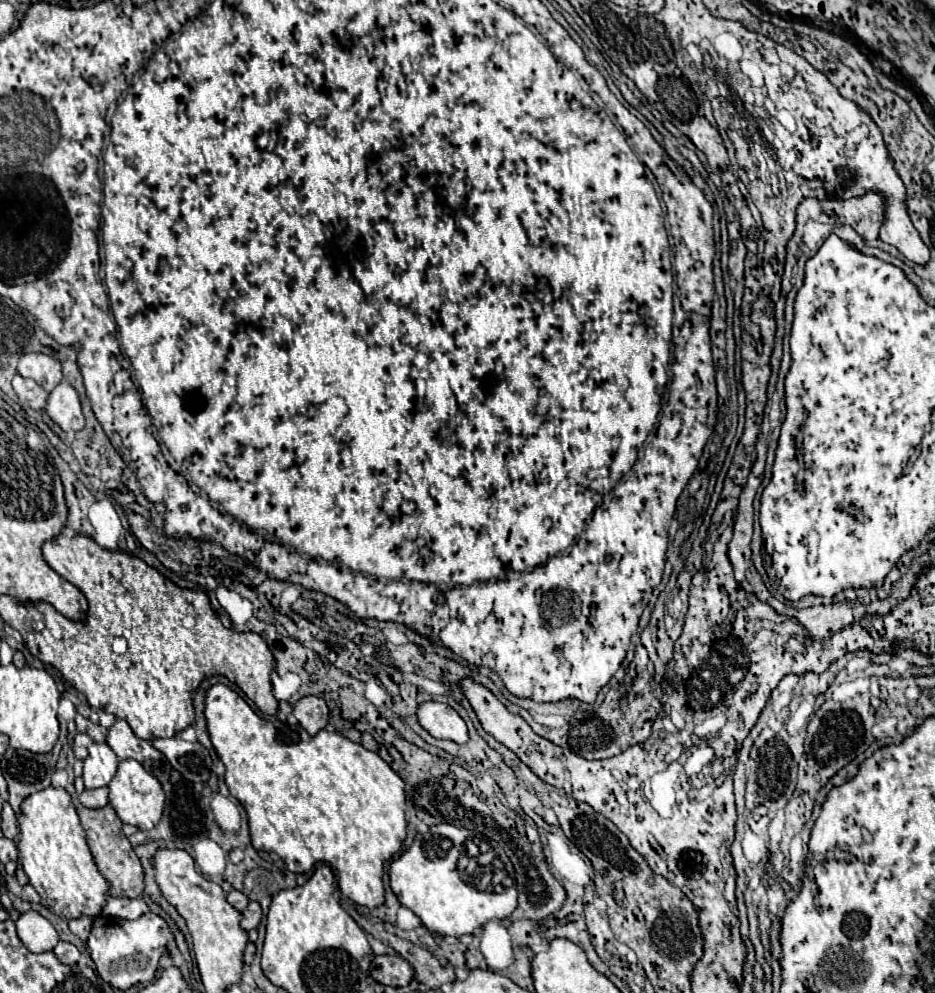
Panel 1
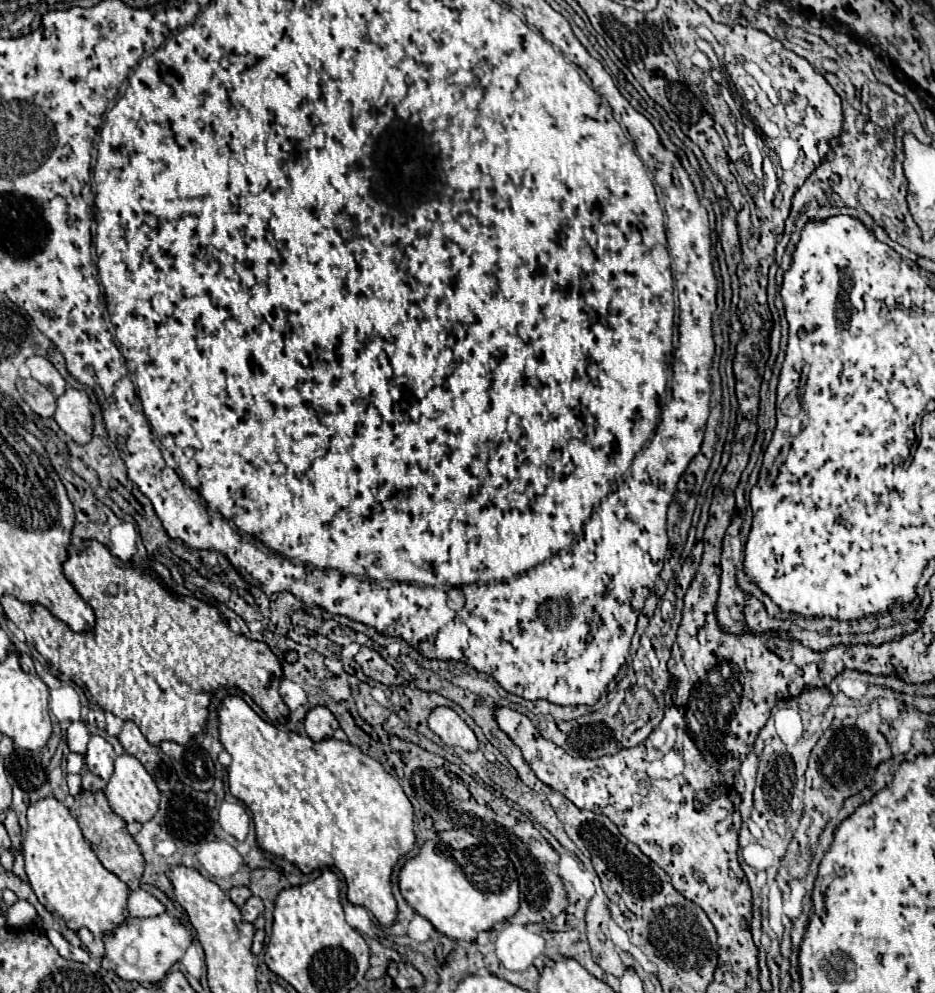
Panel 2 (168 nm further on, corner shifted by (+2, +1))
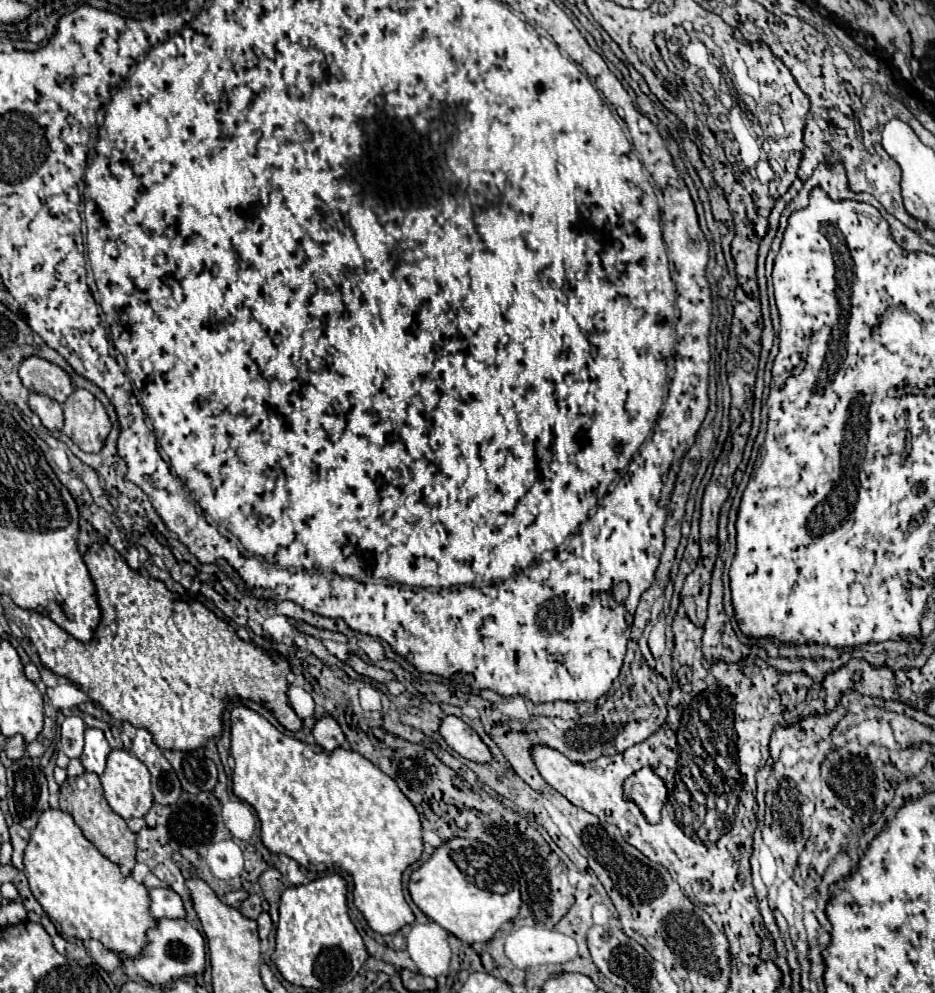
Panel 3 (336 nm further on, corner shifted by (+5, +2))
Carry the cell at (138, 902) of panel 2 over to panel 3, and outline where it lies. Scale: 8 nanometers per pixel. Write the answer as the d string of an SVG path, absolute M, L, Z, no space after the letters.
M152 888L150 890L150 912L156 920L160 918L186 918L184 902L172 888Z

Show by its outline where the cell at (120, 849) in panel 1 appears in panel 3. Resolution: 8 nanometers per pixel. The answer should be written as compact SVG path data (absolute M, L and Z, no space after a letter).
M84 772L76 778L66 778L66 782L60 786L60 810L68 812L74 822L80 826L84 836L114 864L120 866L124 876L130 876L134 864L136 864L136 834L128 830L122 816L118 816L106 802L100 778L96 774Z

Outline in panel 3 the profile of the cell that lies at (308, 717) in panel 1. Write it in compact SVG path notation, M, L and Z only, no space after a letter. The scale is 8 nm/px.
M330 716L320 718L316 722L312 734L314 734L316 742L324 748L324 752L332 752L332 750L340 748L344 744L344 740L346 740L346 736L342 734L338 722L334 718L330 718Z

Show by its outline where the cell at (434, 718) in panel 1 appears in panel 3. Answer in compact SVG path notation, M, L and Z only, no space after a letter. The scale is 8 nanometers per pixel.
M448 716L440 724L440 734L446 740L446 744L458 752L462 758L474 760L478 764L488 764L492 762L492 754L488 746L480 740L480 736L460 718Z

